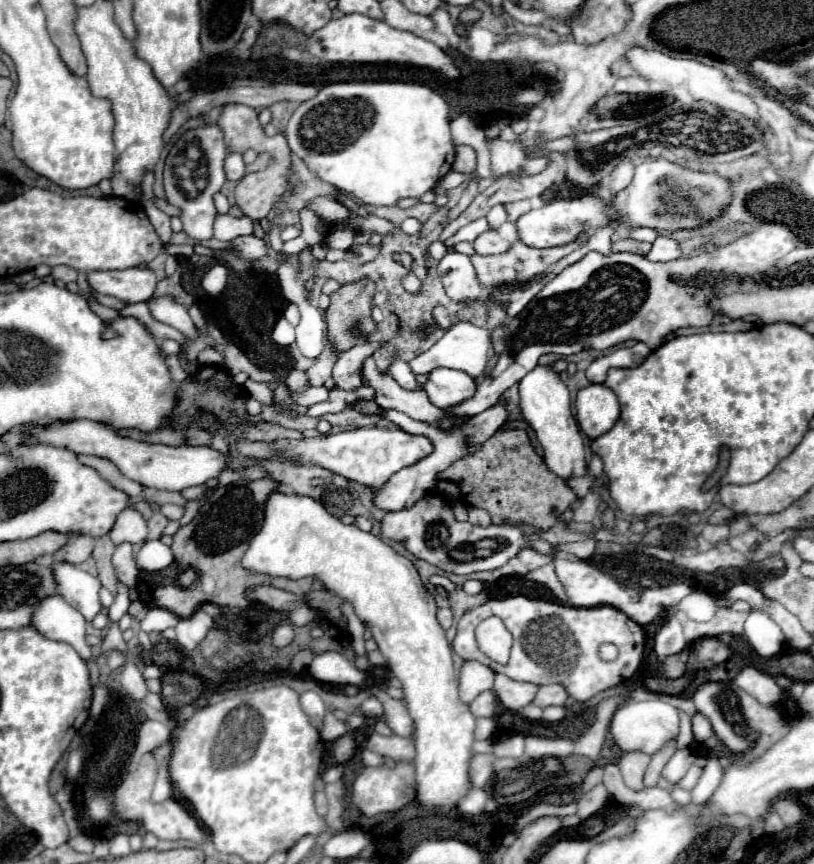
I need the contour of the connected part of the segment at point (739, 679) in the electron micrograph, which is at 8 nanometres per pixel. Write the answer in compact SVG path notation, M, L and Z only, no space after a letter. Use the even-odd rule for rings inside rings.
M745 666L741 672L733 678L737 686L741 686L745 692L749 692L753 698L757 698L765 706L773 706L783 698L783 688L773 680L773 676L761 672L755 666Z

